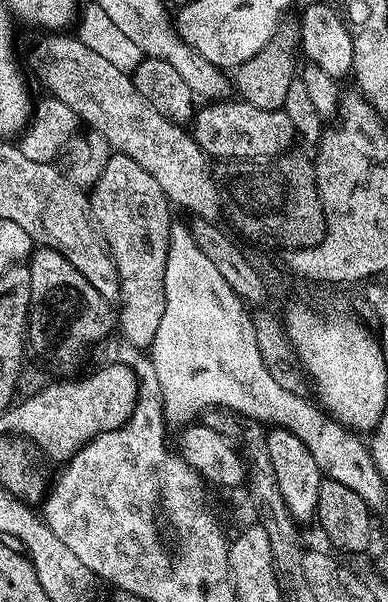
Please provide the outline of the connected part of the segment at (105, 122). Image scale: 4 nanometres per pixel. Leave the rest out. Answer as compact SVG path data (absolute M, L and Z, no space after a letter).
M46 33L34 47L30 63L53 98L64 101L87 128L110 142L117 154L132 157L148 169L175 208L187 207L199 219L217 220L220 187L206 168L208 156L185 126L164 117L136 89L133 78L70 33Z

